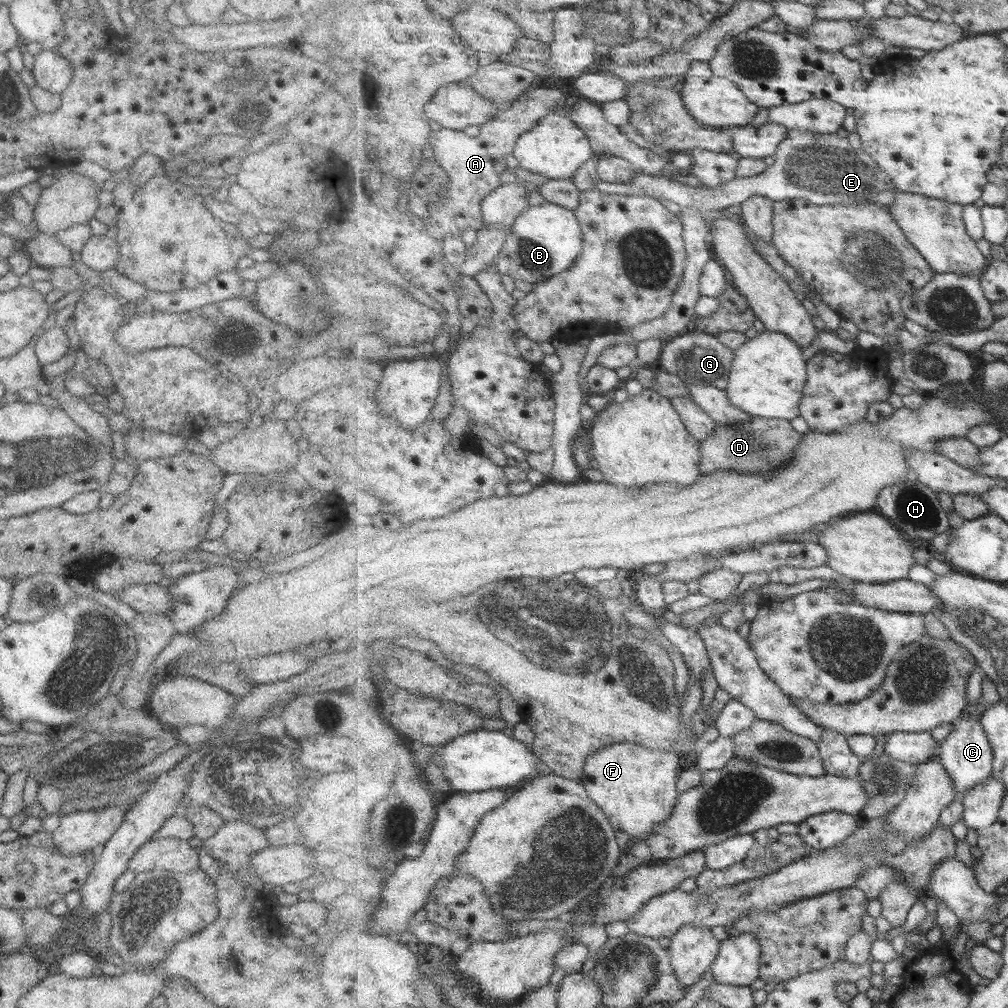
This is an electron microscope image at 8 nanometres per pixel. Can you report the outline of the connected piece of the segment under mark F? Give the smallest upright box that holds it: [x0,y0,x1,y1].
[583,743,682,840]

